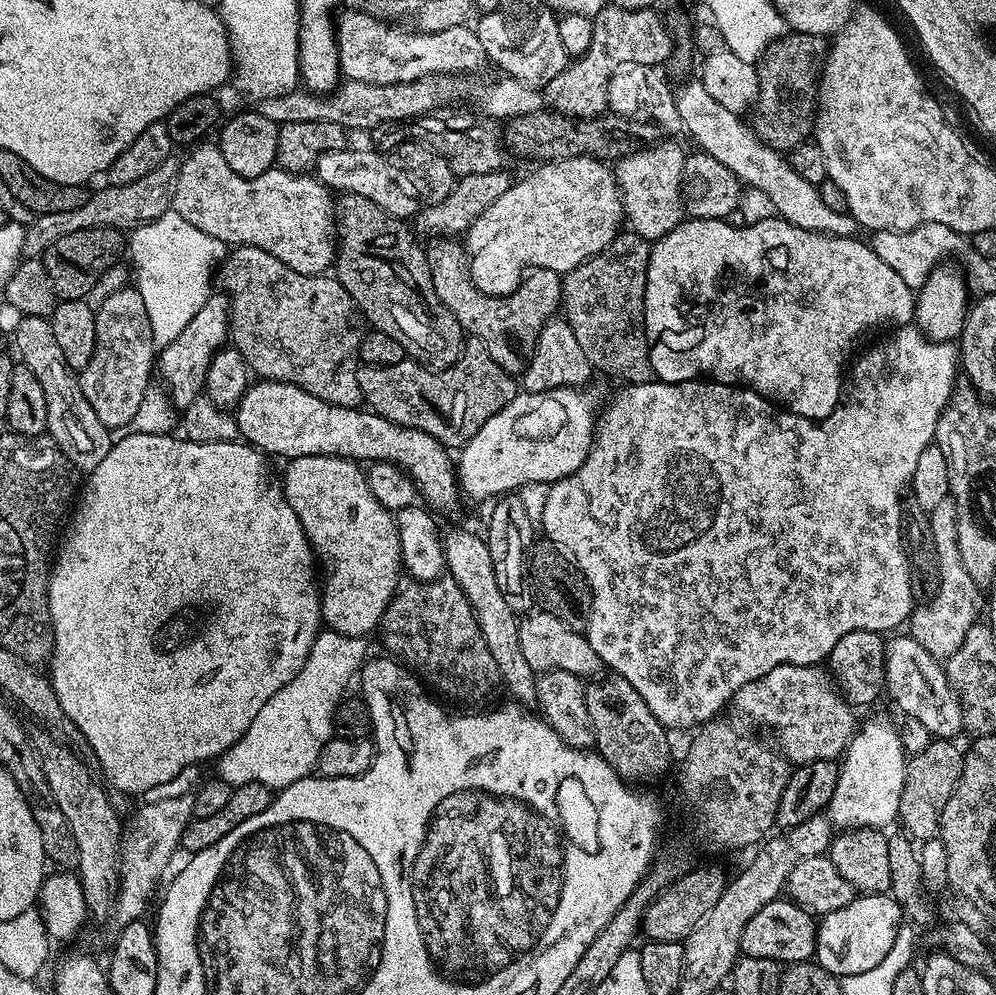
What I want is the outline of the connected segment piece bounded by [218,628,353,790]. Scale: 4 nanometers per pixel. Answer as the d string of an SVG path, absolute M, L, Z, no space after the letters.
M326 628L316 637L302 670L250 722L250 730L219 757L219 779L227 784L258 782L279 790L313 775L328 740L334 736L334 713L353 677L348 675L348 635Z

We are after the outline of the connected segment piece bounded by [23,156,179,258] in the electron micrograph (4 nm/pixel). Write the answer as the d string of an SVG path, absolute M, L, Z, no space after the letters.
M171 156L162 166L156 167L147 176L138 178L136 182L125 186L103 185L104 188L92 192L86 203L75 210L36 216L27 225L23 240L23 255L28 258L43 257L44 251L59 238L64 238L75 231L92 228L114 228L117 230L133 230L162 216L171 209L172 185L176 181L179 159Z

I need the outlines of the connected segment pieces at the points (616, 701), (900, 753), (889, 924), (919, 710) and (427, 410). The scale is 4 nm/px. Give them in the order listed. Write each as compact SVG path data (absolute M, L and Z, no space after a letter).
M615 674L604 675L593 679L584 690L584 701L590 710L596 735L595 751L625 782L652 780L662 775L664 768L672 764L669 729L660 724L654 714L650 714L650 706L646 706L642 694L638 694L638 690L634 690L626 678Z
M872 720L865 728L863 725L844 749L836 777L836 789L826 809L833 829L884 830L887 829L887 824L895 825L900 815L905 763L904 744L894 725L887 724L884 720Z
M863 893L839 910L825 913L817 923L815 961L837 978L864 974L881 964L897 940L897 930L903 923L900 904L889 893Z
M910 634L893 635L884 645L886 650L887 695L912 720L917 720L932 738L952 740L964 728L960 699L948 685L948 676L944 673L944 664L935 660Z
M476 336L467 337L464 351L448 368L426 368L405 358L394 366L357 367L356 381L363 403L371 411L403 428L422 430L452 450L463 448L518 391L517 381L490 358L484 343Z

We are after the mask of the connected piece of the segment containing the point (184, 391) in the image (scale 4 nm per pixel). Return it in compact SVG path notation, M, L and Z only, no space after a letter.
M213 294L190 318L186 330L174 338L165 348L158 352L158 376L161 376L168 385L166 391L172 407L177 410L189 408L194 401L201 399L206 382L206 370L214 358L214 354L225 347L230 340L230 309L227 295Z

